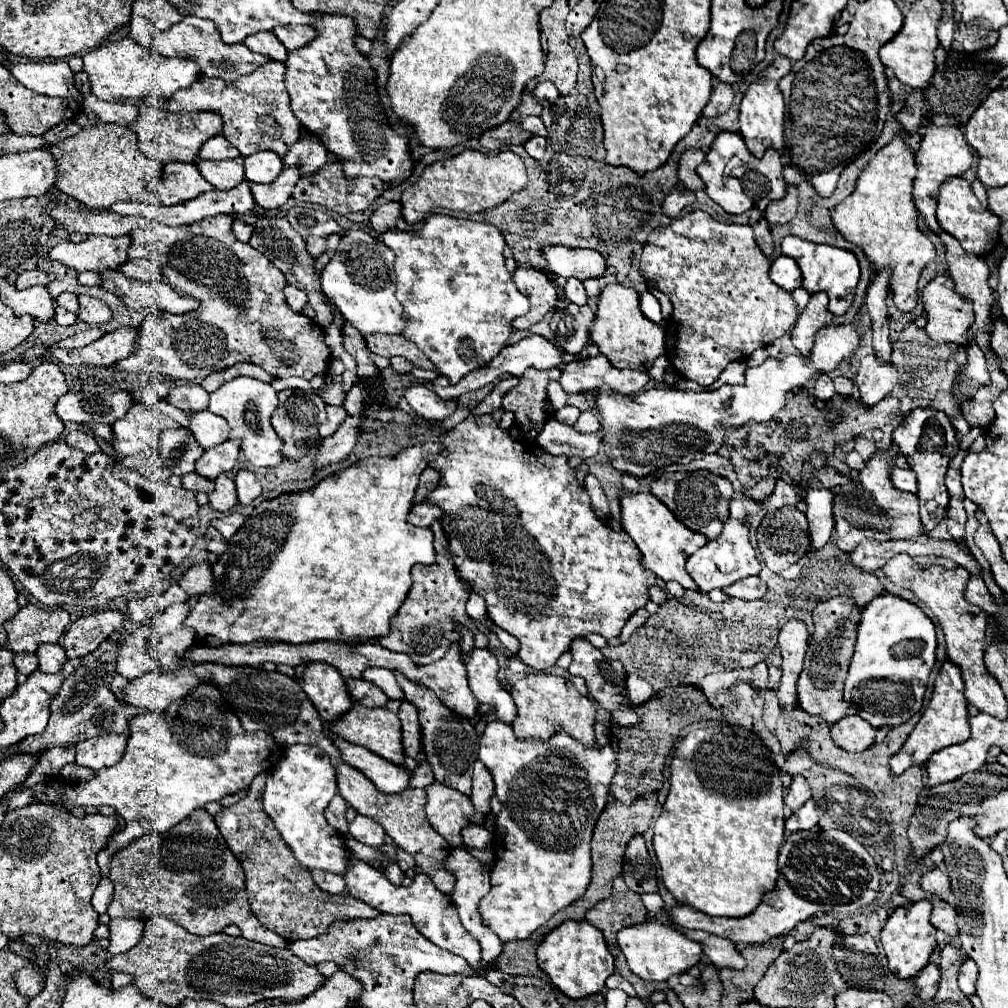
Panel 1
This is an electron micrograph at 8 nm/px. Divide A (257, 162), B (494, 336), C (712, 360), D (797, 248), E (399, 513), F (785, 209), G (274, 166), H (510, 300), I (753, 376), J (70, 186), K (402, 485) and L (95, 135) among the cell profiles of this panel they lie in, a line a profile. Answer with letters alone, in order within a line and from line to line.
A G
B H
C
D
E K
F
I
J L

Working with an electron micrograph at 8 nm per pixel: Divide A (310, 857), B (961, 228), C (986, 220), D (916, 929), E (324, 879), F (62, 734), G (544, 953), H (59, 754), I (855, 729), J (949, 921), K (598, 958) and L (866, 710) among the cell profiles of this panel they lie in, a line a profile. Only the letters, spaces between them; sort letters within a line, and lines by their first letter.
A
B C
D
E
F
G K
H
I
J
L

